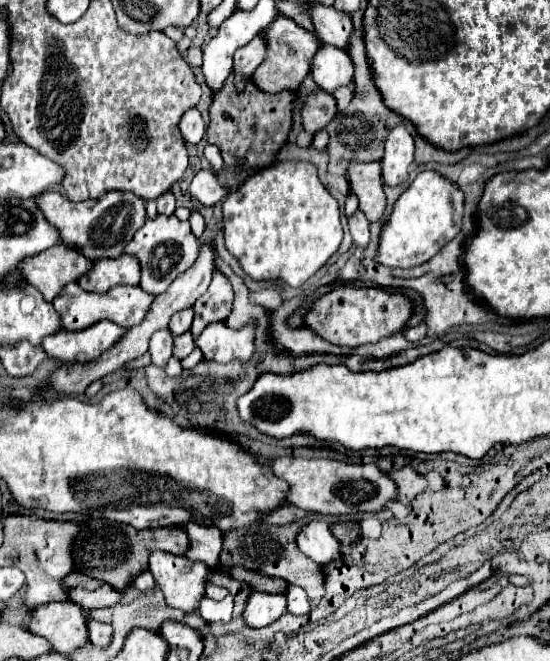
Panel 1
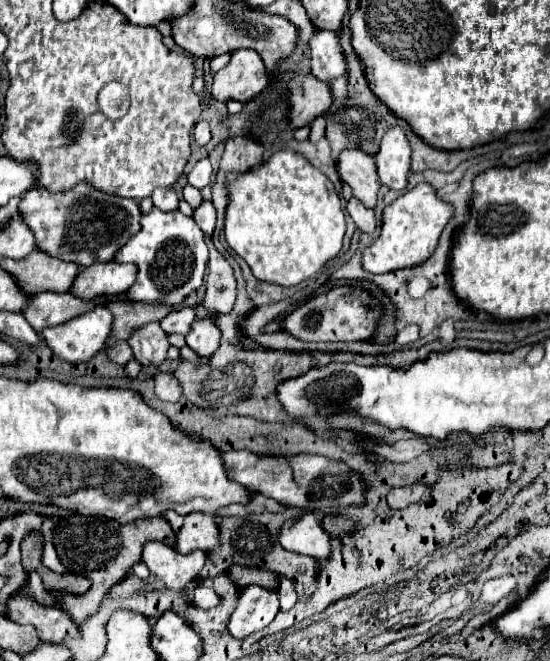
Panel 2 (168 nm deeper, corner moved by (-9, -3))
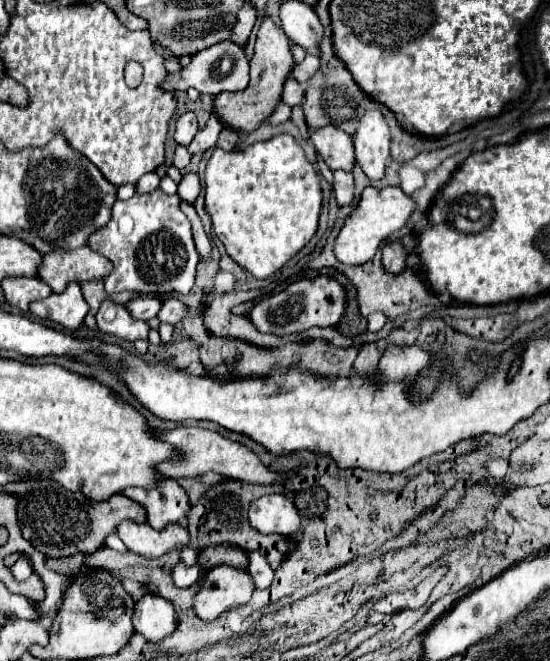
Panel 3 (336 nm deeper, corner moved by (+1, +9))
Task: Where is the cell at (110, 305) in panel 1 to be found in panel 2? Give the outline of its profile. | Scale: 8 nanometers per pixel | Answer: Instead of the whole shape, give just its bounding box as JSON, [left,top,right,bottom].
[24,292,132,334]

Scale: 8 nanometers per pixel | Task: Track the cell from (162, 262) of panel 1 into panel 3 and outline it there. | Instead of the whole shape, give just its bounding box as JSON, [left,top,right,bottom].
[88,188,200,296]

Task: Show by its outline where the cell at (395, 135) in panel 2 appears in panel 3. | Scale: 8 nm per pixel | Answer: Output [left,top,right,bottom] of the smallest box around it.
[352,110,390,180]

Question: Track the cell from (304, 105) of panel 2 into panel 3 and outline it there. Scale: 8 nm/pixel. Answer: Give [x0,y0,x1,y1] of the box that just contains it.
[212,14,294,132]

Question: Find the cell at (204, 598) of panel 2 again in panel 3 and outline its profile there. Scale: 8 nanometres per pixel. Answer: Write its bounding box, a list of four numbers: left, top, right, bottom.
[172,560,200,588]

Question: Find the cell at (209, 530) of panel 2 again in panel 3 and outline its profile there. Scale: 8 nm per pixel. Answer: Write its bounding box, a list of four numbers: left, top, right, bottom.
[122,478,190,530]

